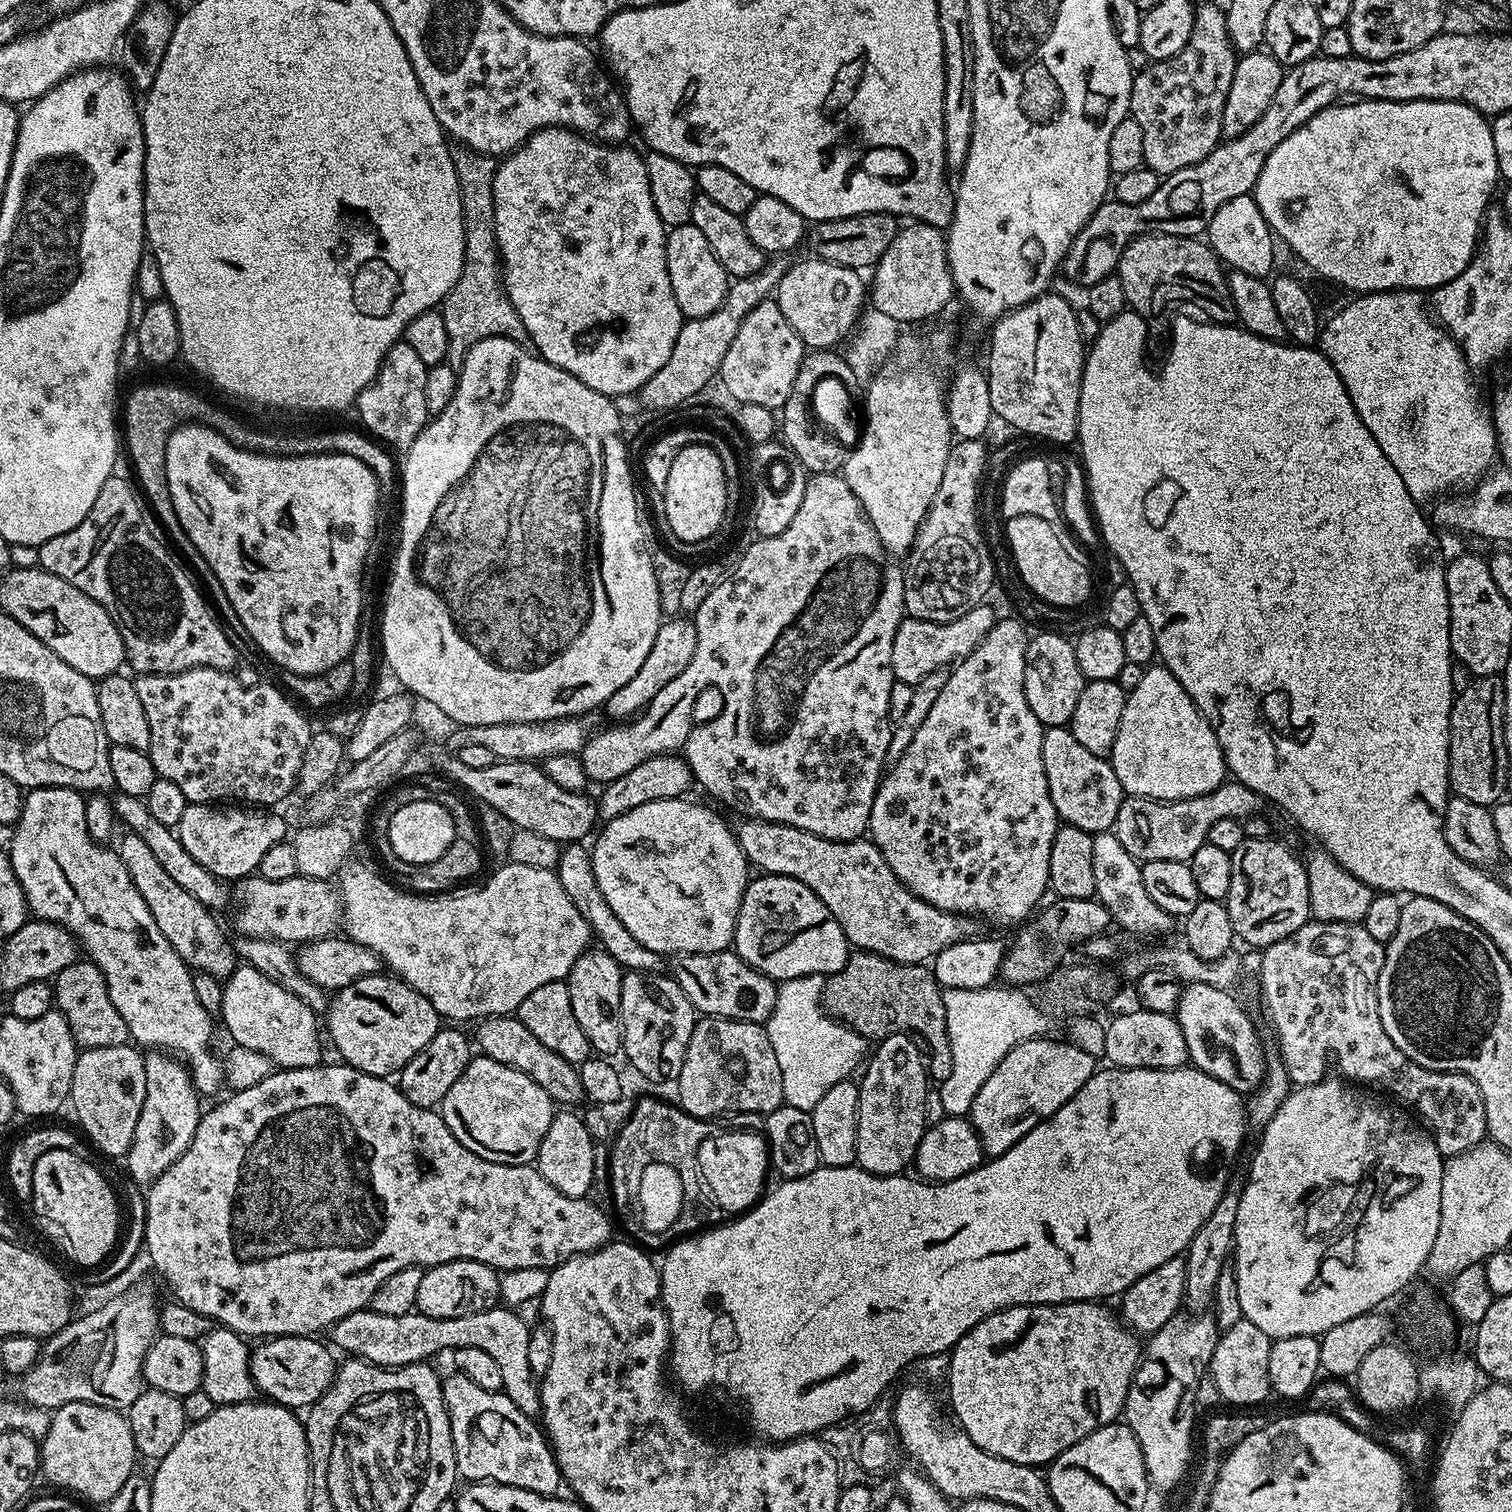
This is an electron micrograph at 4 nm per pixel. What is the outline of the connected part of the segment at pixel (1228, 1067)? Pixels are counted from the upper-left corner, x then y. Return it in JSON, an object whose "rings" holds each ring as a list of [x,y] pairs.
{"rings":[[[1190,984],[1185,987],[1174,1013],[1178,1026],[1182,1026],[1182,1035],[1186,1038],[1186,1050],[1191,1067],[1210,1074],[1210,1078],[1218,1078],[1218,1082],[1226,1082],[1235,1092],[1251,1094],[1264,1080],[1266,1067],[1266,1051],[1260,1045],[1260,1036],[1248,1017],[1248,1012],[1232,997],[1229,990],[1218,990],[1218,986]]]}

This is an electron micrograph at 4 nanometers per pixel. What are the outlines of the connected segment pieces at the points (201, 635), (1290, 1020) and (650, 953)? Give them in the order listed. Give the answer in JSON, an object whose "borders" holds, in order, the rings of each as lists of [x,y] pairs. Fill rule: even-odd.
{"borders":[[[[112,475],[104,483],[102,490],[98,490],[94,506],[90,506],[86,518],[82,518],[82,522],[78,522],[74,530],[66,530],[66,534],[58,534],[58,538],[50,538],[50,542],[39,545],[39,567],[78,586],[82,594],[94,598],[98,606],[108,611],[114,626],[118,626],[118,634],[122,634],[126,664],[133,668],[133,673],[161,676],[178,674],[191,668],[235,669],[238,657],[230,638],[224,633],[224,625],[214,612],[212,616],[207,602],[204,601],[205,593],[198,587],[189,569],[173,555],[163,539],[160,541],[148,529],[148,520],[140,509],[142,500],[138,495],[137,485],[129,477],[128,481],[120,475]]],[[[1315,921],[1303,924],[1294,934],[1282,938],[1282,942],[1274,942],[1259,953],[1260,996],[1264,999],[1268,1024],[1280,1047],[1280,1061],[1286,1066],[1289,1080],[1296,1086],[1316,1084],[1325,1079],[1327,1072],[1324,1071],[1333,1064],[1341,1077],[1381,1093],[1389,1092],[1384,1094],[1411,1110],[1427,1125],[1441,1156],[1457,1156],[1475,1144],[1485,1143],[1488,1127],[1482,1094],[1470,1078],[1457,1072],[1426,1070],[1418,1066],[1418,1062],[1406,1058],[1406,1054],[1390,1042],[1390,1034],[1386,1034],[1378,1014],[1376,989],[1378,974],[1382,974],[1384,965],[1384,950],[1385,945],[1370,935],[1370,930],[1366,930],[1363,923]]],[[[565,843],[561,847],[560,857],[554,871],[556,877],[562,882],[562,890],[566,890],[566,894],[570,894],[570,902],[574,902],[574,906],[578,906],[578,914],[582,914],[582,918],[586,918],[593,937],[597,941],[600,939],[599,947],[608,952],[610,958],[617,960],[621,969],[629,972],[663,973],[666,968],[665,957],[654,950],[646,950],[646,946],[642,946],[642,942],[638,942],[638,938],[634,938],[630,934],[630,930],[626,930],[626,926],[622,926],[622,922],[618,922],[618,914],[614,914],[614,910],[610,910],[606,897],[602,895],[602,890],[598,887],[598,878],[594,878],[594,862],[591,851],[584,847],[583,843]]]]}

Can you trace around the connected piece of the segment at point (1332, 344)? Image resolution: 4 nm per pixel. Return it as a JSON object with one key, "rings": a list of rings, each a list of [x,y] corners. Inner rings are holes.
{"rings":[[[1397,290],[1395,292],[1370,292],[1367,294],[1357,295],[1349,302],[1345,308],[1340,308],[1332,317],[1325,319],[1322,324],[1322,331],[1318,337],[1318,347],[1324,353],[1324,357],[1334,366],[1334,370],[1338,370],[1338,378],[1342,378],[1342,386],[1346,386],[1346,394],[1350,394],[1350,402],[1354,402],[1354,410],[1358,414],[1358,418],[1362,418],[1363,425],[1366,430],[1370,430],[1371,436],[1378,442],[1382,454],[1386,454],[1386,458],[1390,458],[1390,464],[1394,466],[1394,470],[1402,477],[1402,482],[1406,483],[1410,496],[1419,504],[1427,503],[1444,493],[1459,489],[1458,486],[1475,485],[1481,476],[1485,475],[1495,463],[1496,460],[1496,435],[1492,424],[1491,415],[1480,406],[1480,400],[1476,397],[1476,388],[1472,385],[1473,373],[1468,367],[1464,351],[1456,345],[1456,341],[1440,327],[1439,323],[1430,315],[1429,309],[1426,307],[1424,300],[1419,291],[1416,290]],[[1416,404],[1420,404],[1420,412],[1424,408],[1424,428],[1420,430],[1420,440],[1416,438],[1416,432],[1410,432],[1408,428],[1408,420],[1406,416],[1410,414],[1412,408],[1416,408]]]}

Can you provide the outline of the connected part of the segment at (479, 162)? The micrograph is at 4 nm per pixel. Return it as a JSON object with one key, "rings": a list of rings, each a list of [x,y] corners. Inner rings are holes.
{"rings":[[[456,146],[452,148],[454,170],[458,174],[458,186],[462,198],[464,215],[464,261],[462,274],[444,300],[442,311],[446,322],[448,339],[448,359],[450,370],[457,374],[462,370],[470,346],[482,342],[482,338],[510,338],[518,346],[532,348],[530,334],[518,318],[518,310],[510,302],[504,289],[504,277],[500,267],[500,251],[496,249],[496,227],[494,226],[494,174],[498,163],[495,156],[483,156],[470,148]]]}

